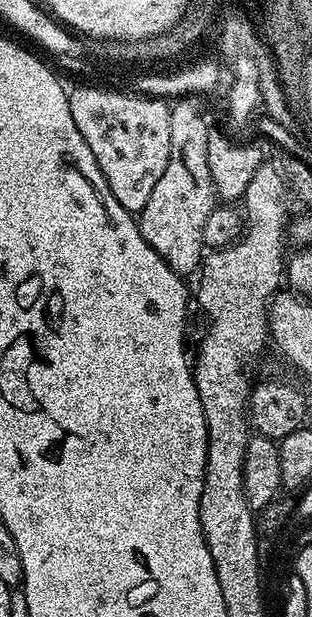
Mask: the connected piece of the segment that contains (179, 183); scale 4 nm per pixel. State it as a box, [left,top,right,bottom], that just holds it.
[137,98,217,274]

